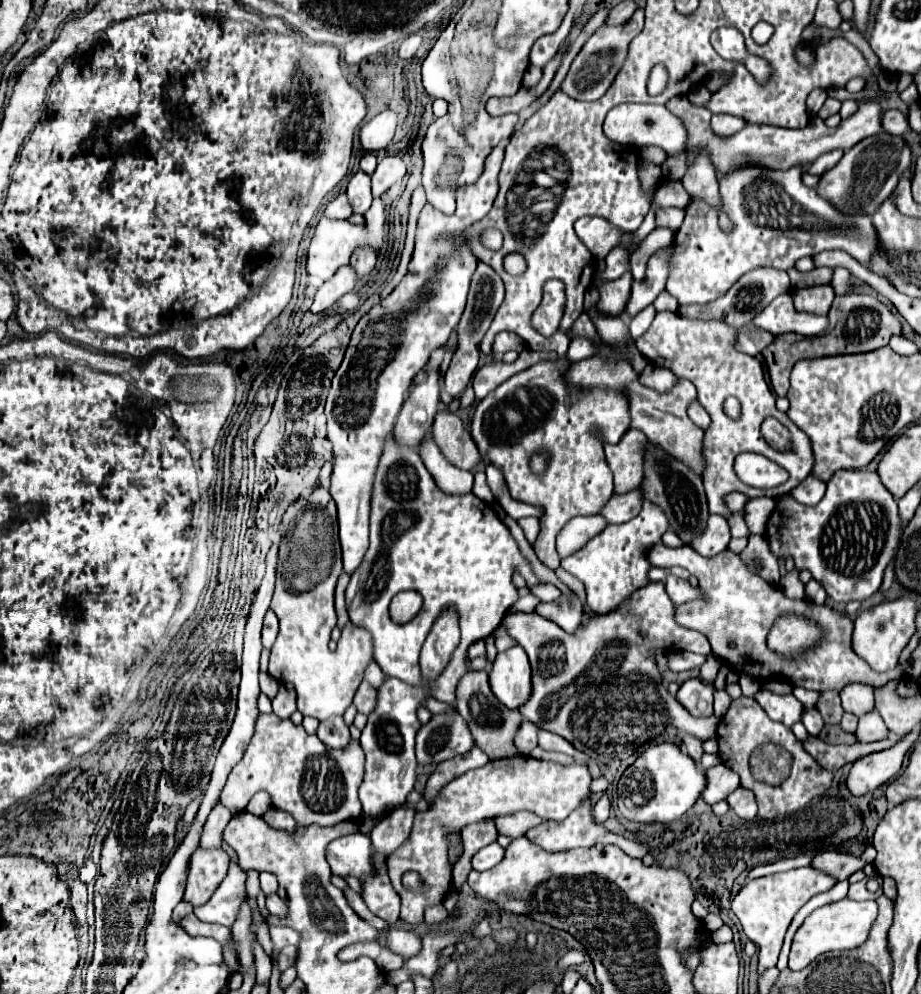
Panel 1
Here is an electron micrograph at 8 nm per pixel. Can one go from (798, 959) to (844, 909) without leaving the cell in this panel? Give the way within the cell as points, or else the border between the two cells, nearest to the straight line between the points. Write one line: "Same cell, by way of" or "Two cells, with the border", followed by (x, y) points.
Same cell, by way of (831, 934)

